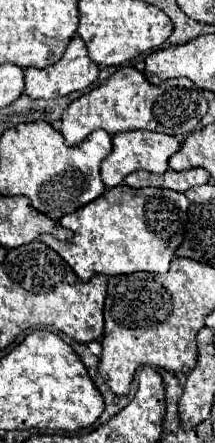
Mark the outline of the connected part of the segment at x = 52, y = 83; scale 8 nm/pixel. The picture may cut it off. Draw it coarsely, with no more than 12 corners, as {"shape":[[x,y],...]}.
{"shape":[[74,35],[62,59],[24,69],[32,99],[86,91],[98,77],[86,43]]}

